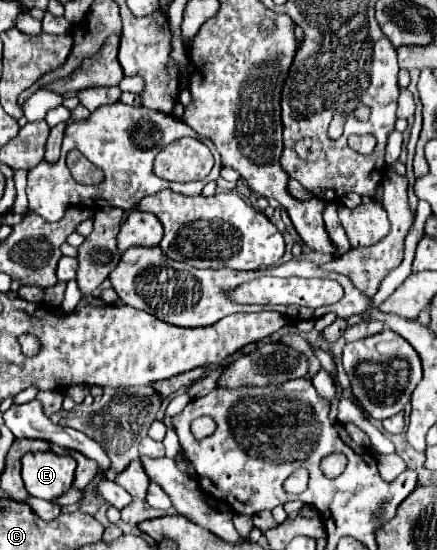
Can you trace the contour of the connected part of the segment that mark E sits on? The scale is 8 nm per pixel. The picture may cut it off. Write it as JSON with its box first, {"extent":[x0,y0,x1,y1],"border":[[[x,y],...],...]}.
{"extent":[22,451,76,501],"border":[[[38,451],[38,453],[26,453],[22,457],[22,479],[24,479],[26,491],[30,495],[46,499],[46,501],[60,497],[62,493],[66,493],[72,487],[74,469],[76,469],[76,461],[70,455],[56,455],[52,451]]]}

